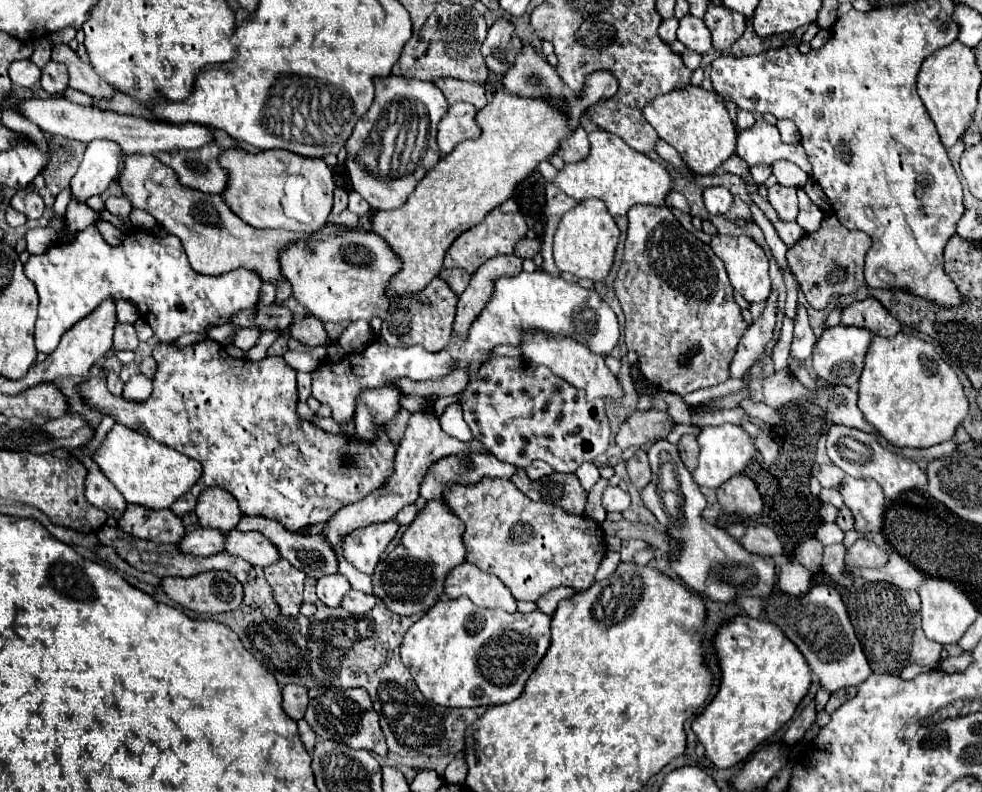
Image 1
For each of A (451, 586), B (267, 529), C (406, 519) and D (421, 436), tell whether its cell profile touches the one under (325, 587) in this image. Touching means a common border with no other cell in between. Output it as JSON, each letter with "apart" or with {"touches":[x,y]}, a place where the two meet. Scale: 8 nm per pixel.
{"A":"apart","B":{"touches":[326,575]},"C":"apart","D":{"touches":[346,578]}}

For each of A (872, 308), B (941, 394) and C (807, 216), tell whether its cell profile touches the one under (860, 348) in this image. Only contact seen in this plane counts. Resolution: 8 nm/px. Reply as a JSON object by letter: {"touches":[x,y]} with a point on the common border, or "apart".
{"A":{"touches":[858,326]},"B":{"touches":[864,361]},"C":"apart"}

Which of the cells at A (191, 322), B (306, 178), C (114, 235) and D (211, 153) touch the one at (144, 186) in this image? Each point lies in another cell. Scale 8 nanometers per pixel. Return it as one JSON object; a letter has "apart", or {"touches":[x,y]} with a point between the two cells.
{"A":{"touches":[211,274]},"B":{"touches":[260,228]},"C":"apart","D":{"touches":[180,182]}}

